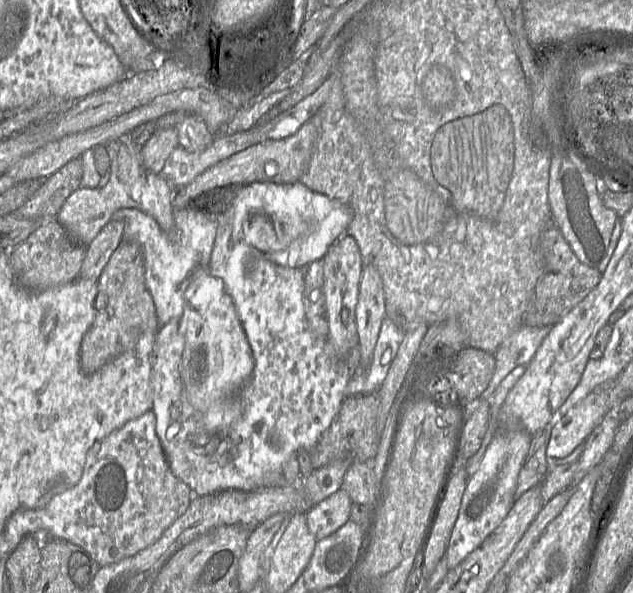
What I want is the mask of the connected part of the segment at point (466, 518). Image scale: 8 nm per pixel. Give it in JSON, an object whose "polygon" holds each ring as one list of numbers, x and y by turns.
{"polygon":[[498,429,489,444,478,470,469,479,464,491,458,516,446,550,448,571,457,567,477,549,508,515,520,469,529,452,532,437,519,430]]}

